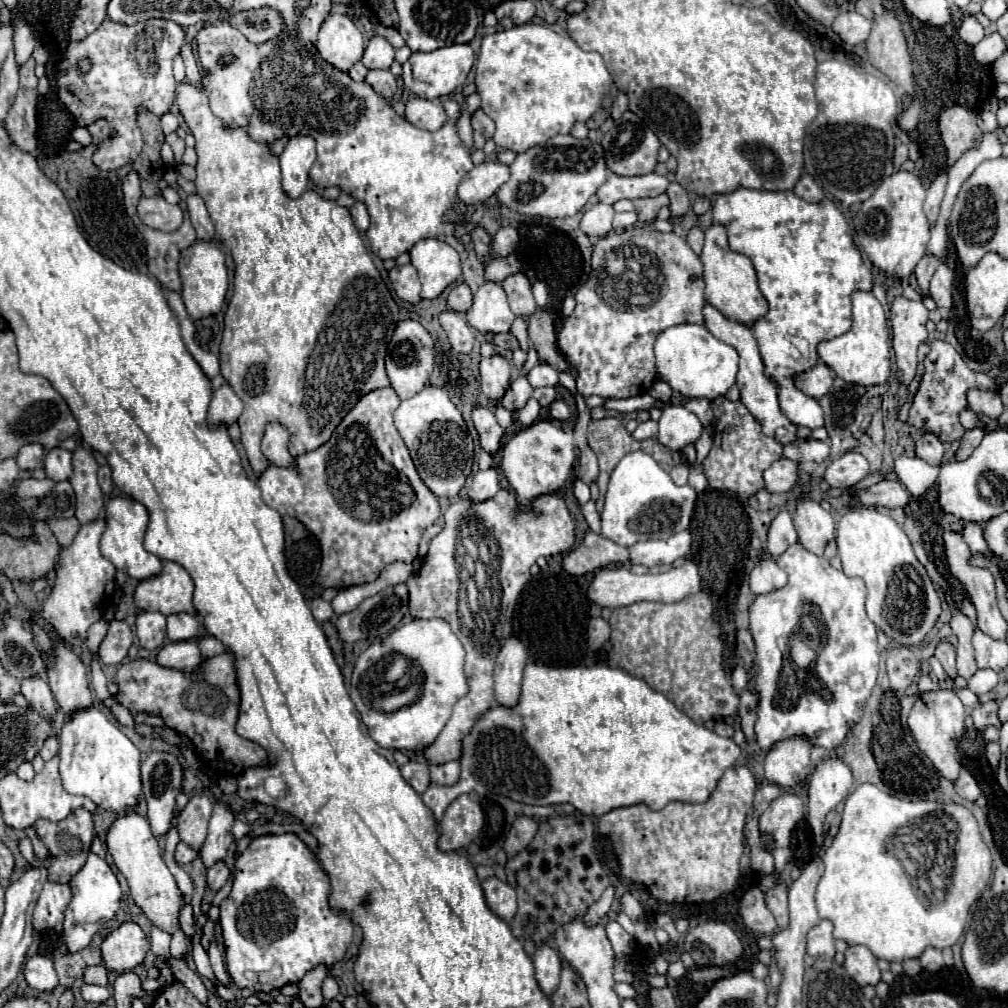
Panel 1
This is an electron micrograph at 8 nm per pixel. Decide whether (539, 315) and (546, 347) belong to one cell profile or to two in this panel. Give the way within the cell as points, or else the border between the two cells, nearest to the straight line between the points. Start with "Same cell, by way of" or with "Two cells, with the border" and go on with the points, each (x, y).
Same cell, by way of (546, 330)

